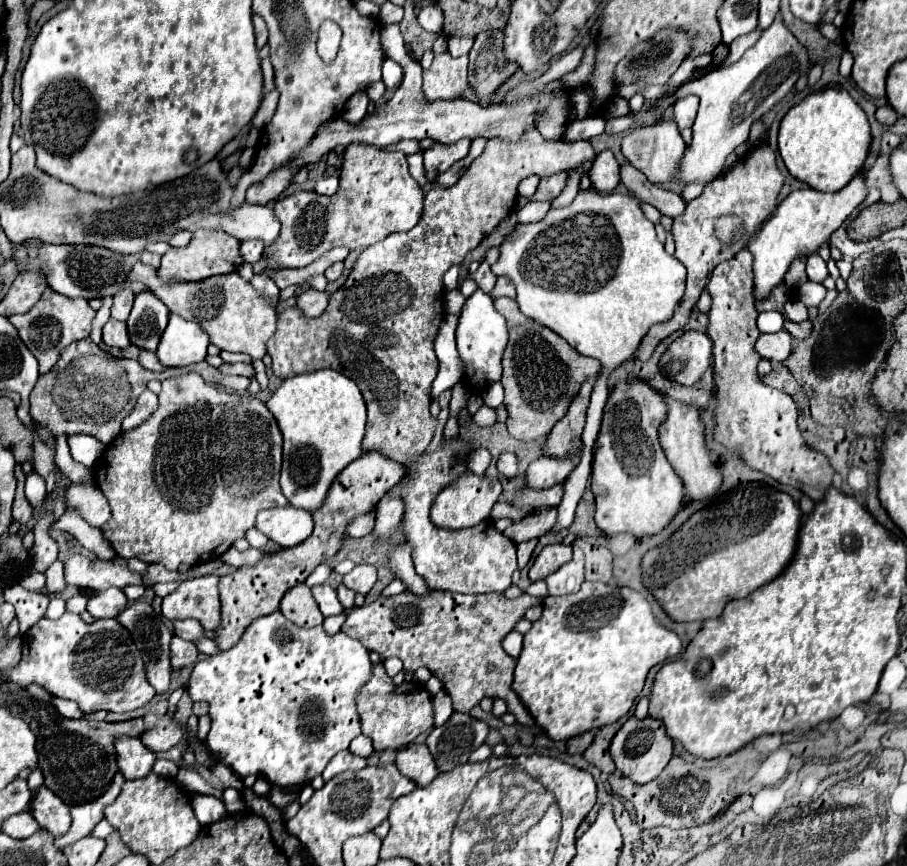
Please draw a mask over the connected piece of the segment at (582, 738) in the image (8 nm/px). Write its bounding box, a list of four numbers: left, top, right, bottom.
[568,731,594,755]

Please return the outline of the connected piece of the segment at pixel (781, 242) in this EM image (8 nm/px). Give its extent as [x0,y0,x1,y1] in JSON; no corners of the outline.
[746,175,866,301]

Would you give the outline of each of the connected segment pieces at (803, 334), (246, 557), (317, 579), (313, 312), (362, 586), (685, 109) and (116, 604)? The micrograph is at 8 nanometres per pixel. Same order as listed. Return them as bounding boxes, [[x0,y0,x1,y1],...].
[[784,319,812,339],[224,547,264,567],[304,563,332,587],[298,289,330,317],[342,565,376,595],[674,95,698,131],[88,589,126,619]]

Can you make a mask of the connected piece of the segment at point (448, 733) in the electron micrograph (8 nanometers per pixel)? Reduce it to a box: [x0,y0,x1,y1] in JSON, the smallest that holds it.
[426,713,486,771]

